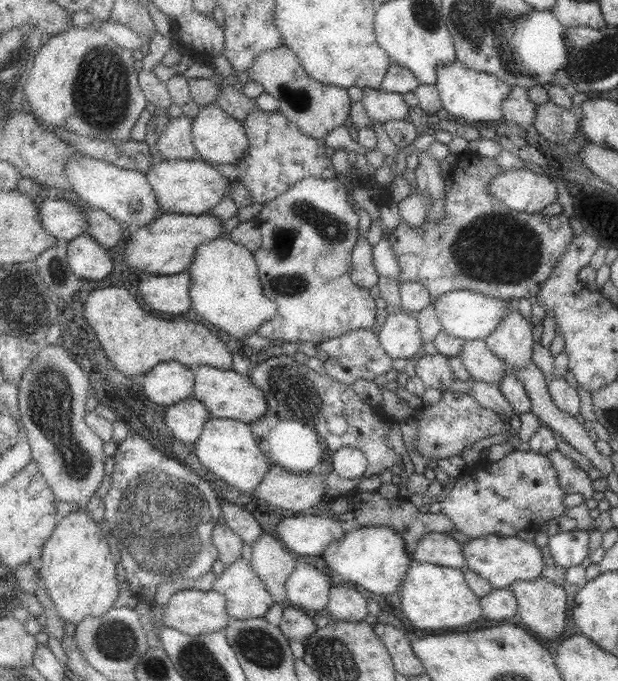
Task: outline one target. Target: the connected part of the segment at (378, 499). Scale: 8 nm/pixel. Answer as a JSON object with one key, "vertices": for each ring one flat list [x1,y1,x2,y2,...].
{"vertices":[[358,491,353,492,349,497,347,512,353,512,354,518,357,518,357,525,360,527,385,526,395,530,399,536,403,537,406,552,412,556,417,541,428,533,442,533,449,535,454,530,453,523,445,515,439,513,421,513,417,508,407,500,404,495,393,498,383,498,383,495,376,491]]}

